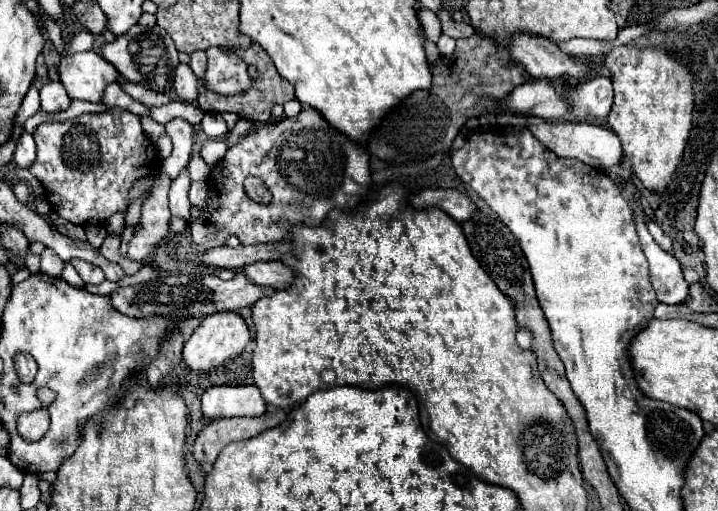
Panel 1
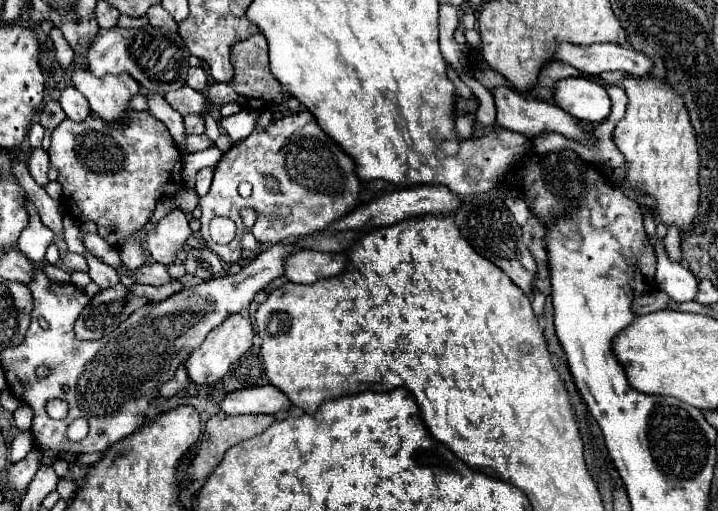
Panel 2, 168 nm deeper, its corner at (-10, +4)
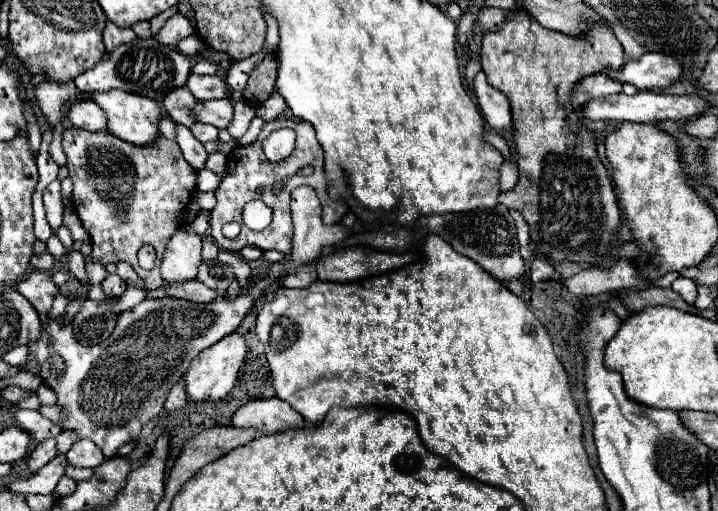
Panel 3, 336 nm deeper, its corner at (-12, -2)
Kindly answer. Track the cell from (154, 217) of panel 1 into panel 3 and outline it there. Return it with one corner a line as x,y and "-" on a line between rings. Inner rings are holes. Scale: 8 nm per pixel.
182,225
166,245
164,259
160,265
162,279
166,283
182,283
194,279
202,263
200,257
202,239
192,231
190,225

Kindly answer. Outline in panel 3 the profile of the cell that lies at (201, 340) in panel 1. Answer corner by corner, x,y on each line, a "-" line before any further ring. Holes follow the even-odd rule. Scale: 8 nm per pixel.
232,333
228,337
224,337
222,341
218,341
216,345
204,349
204,353
200,353
200,357
196,357
196,361
192,361
190,369
184,373
184,383
186,383
186,393
190,399
194,401
218,401
224,399
238,377
238,369
242,365
246,357
246,339
240,333

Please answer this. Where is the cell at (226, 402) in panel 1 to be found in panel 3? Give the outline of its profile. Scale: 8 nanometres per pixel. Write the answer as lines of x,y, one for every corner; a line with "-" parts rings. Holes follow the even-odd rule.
278,397
252,399
232,415
234,427
256,427
260,433
304,427
304,417

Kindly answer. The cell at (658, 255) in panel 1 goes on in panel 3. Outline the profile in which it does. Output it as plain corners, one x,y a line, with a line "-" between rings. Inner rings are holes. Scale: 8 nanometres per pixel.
678,277
678,279
672,283
672,289
674,289
676,293
680,293
680,295
682,295
682,299
684,299
686,303
690,303
690,305
696,301
698,291
696,291
696,283
694,283
692,279

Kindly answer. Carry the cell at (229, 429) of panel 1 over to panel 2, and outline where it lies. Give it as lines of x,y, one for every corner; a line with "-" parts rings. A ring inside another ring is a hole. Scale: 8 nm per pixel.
214,415
208,419
202,441
194,453
194,459
190,461
186,469
186,477
190,481
204,481
208,473
216,467
216,463
222,461
224,451
228,451
232,445
260,435
266,427
270,427
276,419
272,415

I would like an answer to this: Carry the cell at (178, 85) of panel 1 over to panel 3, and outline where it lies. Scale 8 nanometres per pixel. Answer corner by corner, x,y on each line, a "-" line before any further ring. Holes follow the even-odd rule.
190,75
188,77
188,89
198,101
210,101
210,99
222,99
228,97
228,87
218,75

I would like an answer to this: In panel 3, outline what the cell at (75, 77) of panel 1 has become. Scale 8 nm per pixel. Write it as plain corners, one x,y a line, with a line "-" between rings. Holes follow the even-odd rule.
110,89
106,93
92,93
90,97
106,115
108,131
128,143
134,145
150,145
158,137
158,119
162,119
162,111
156,101
148,97
140,97
134,93
124,93
120,89

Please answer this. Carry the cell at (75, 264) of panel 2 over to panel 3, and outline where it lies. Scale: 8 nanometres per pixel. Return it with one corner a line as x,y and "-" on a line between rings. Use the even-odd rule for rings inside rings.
88,261
88,263
86,263
86,273
88,273
88,281
90,281
92,285
98,285
98,283
108,275
106,269
104,269
104,265
94,263
94,261

